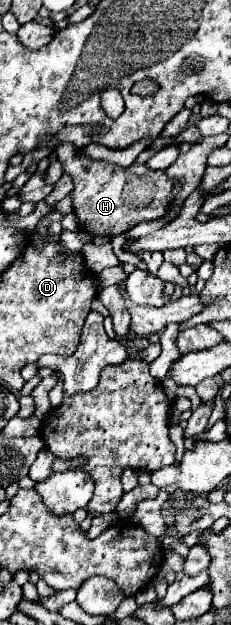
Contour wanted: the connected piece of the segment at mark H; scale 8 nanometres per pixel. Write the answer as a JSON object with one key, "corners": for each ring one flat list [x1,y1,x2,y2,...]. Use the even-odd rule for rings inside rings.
{"corners":[[61,144,55,148,64,172,74,179,70,198,78,224,84,232,90,232,92,236,118,236,144,220,156,220,166,214,172,200,174,182,166,176,164,170,152,172,144,164,120,168,102,161,88,160,80,156,79,151,72,144]]}

